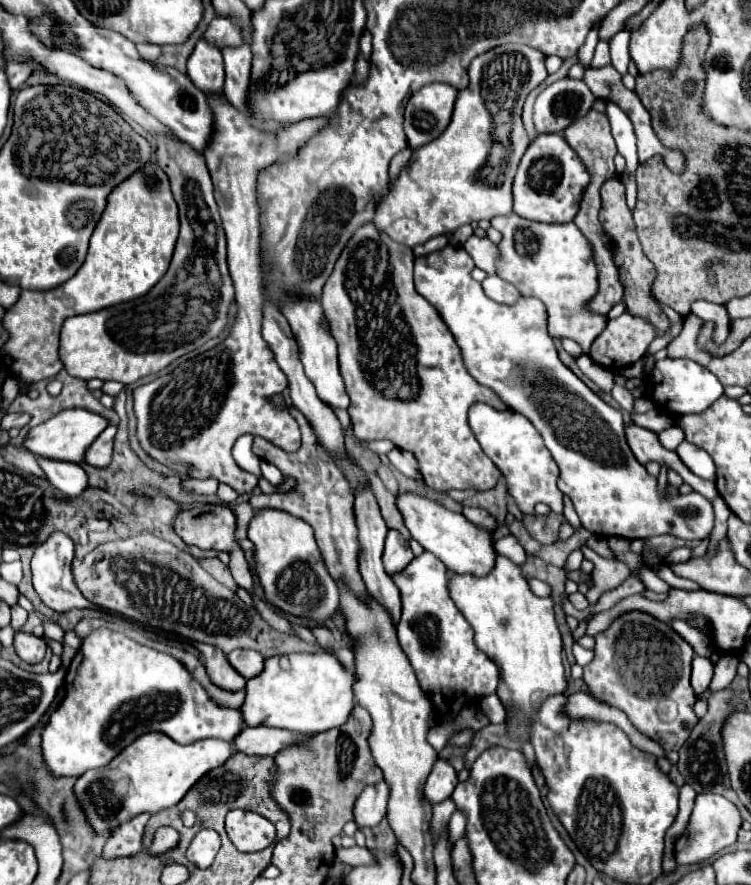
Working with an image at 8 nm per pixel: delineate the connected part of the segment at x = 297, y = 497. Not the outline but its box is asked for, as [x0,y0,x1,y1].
[248,412,366,596]

